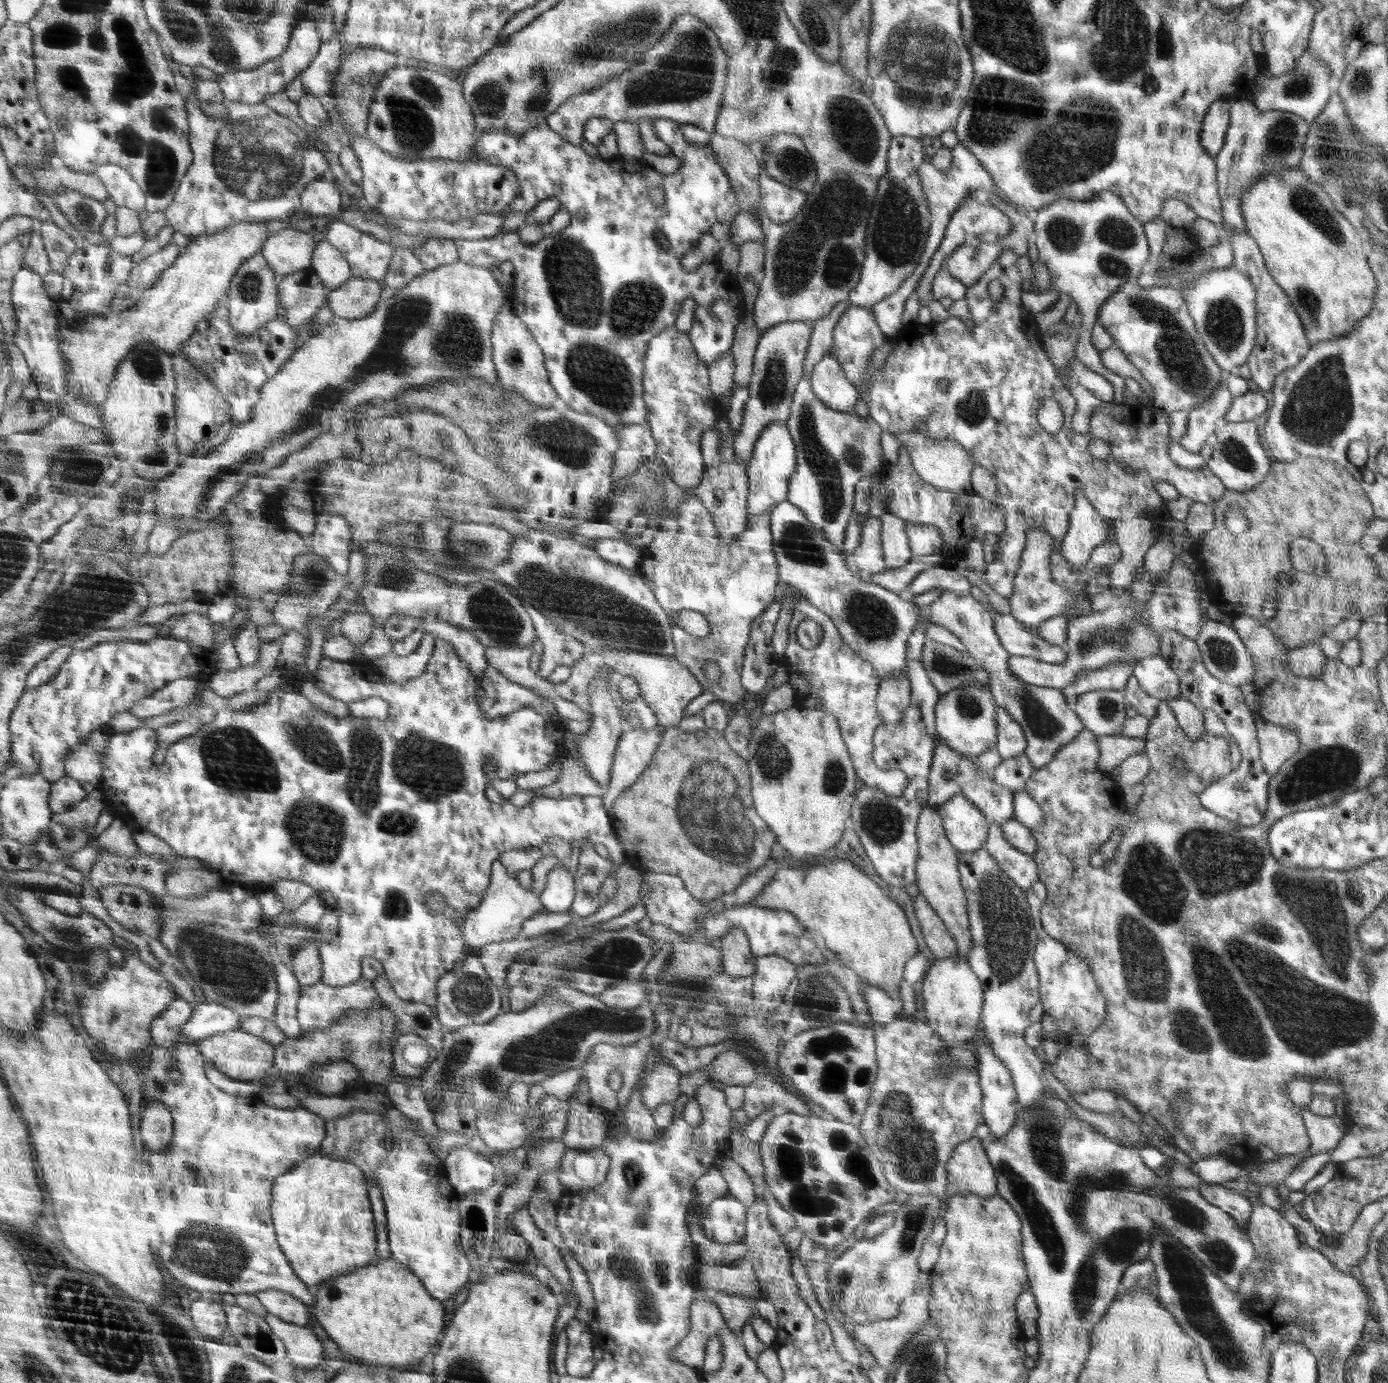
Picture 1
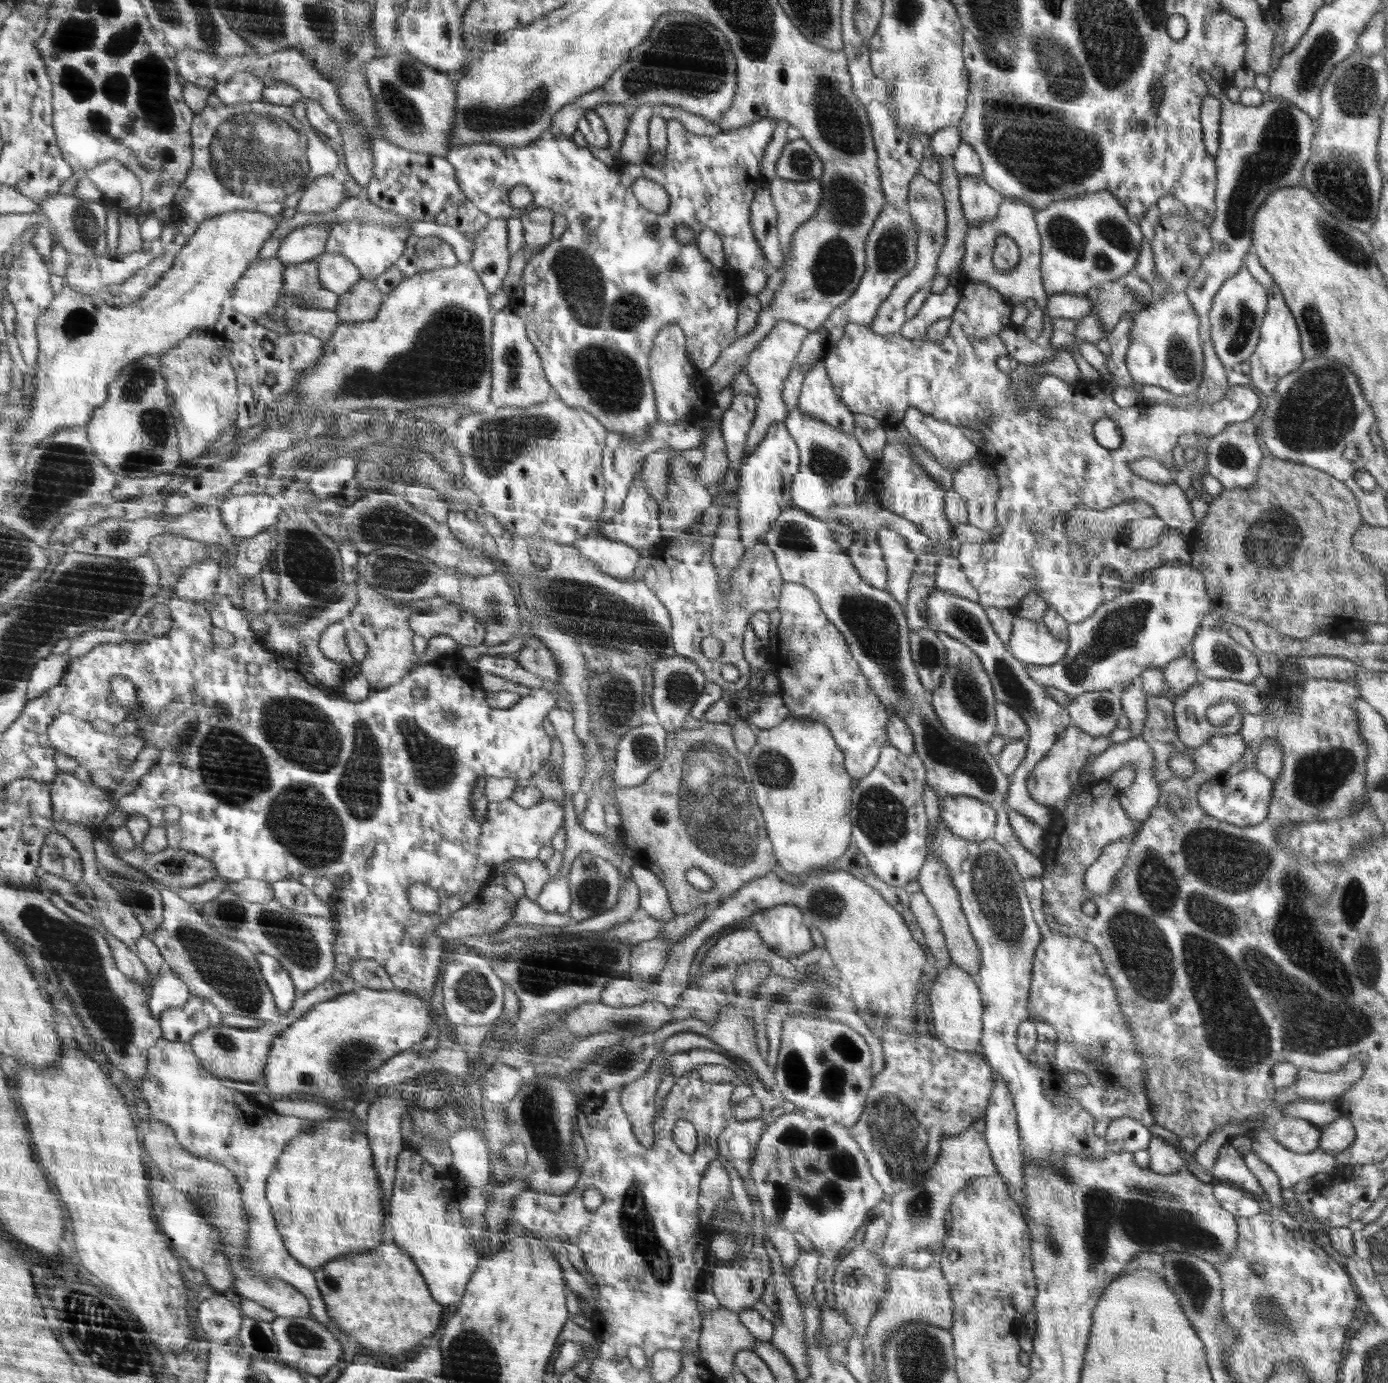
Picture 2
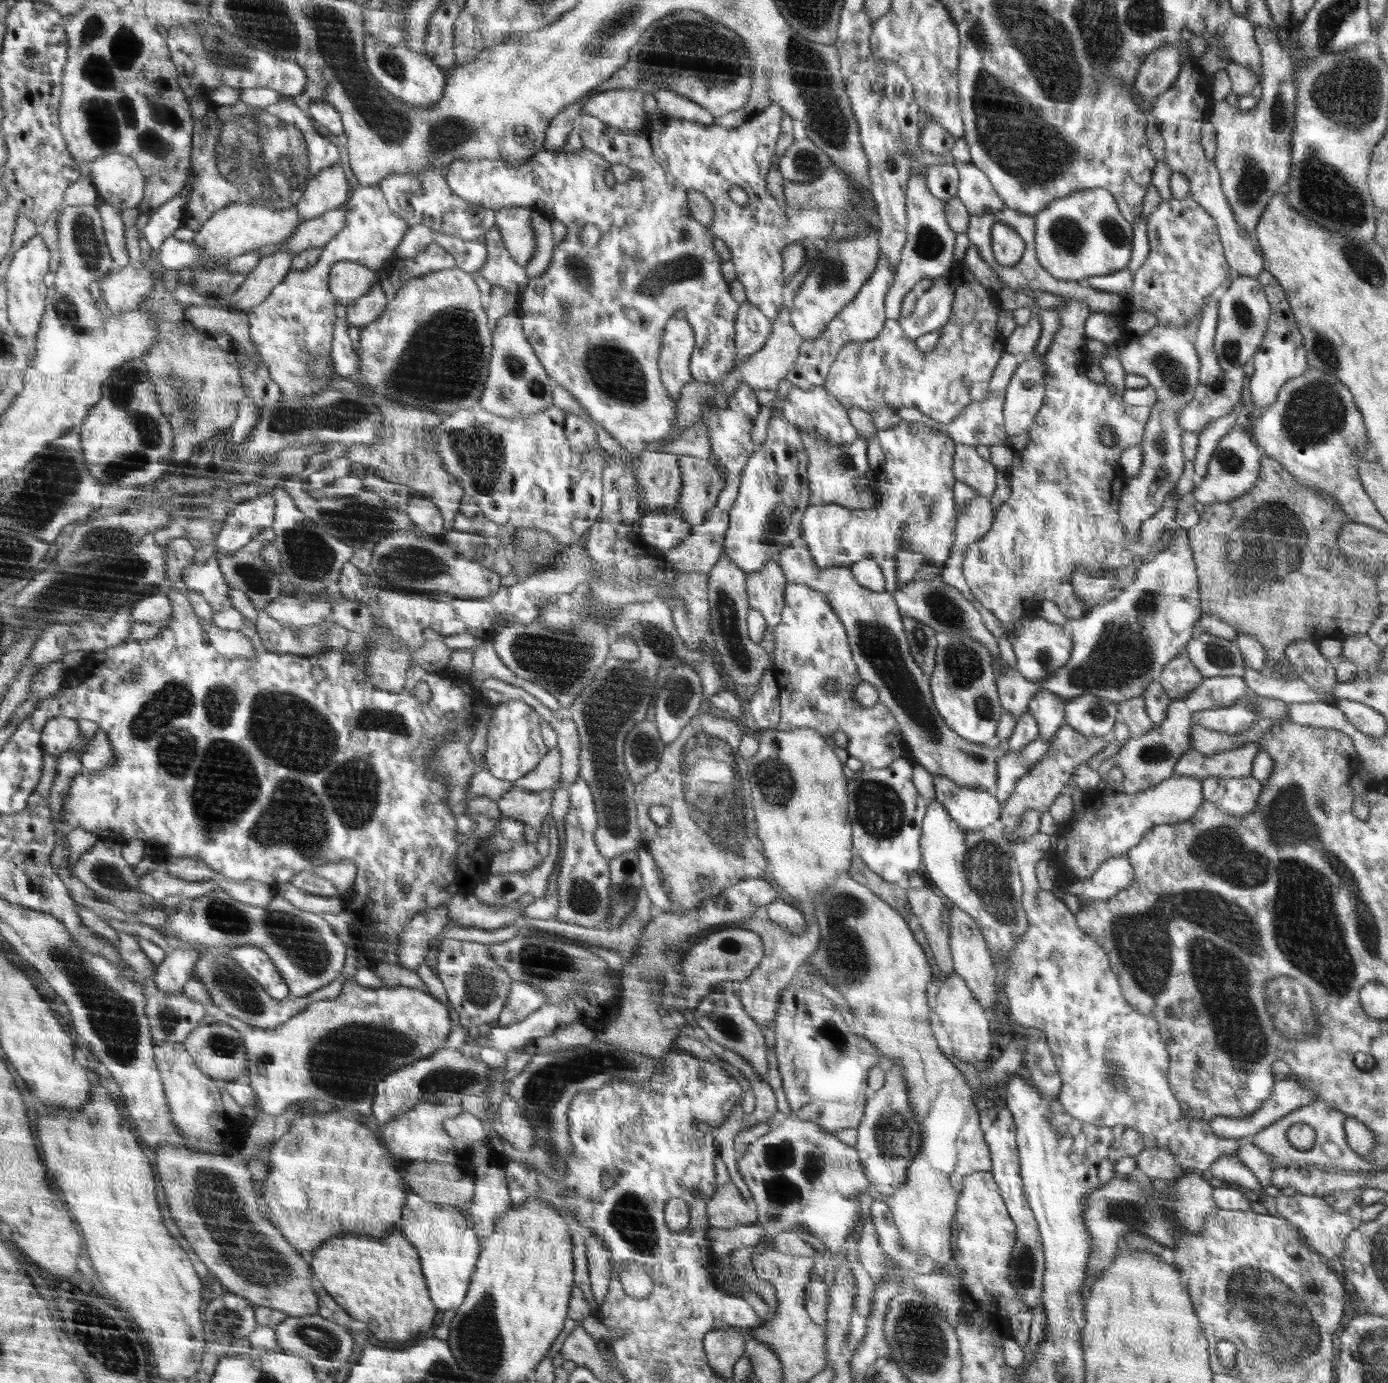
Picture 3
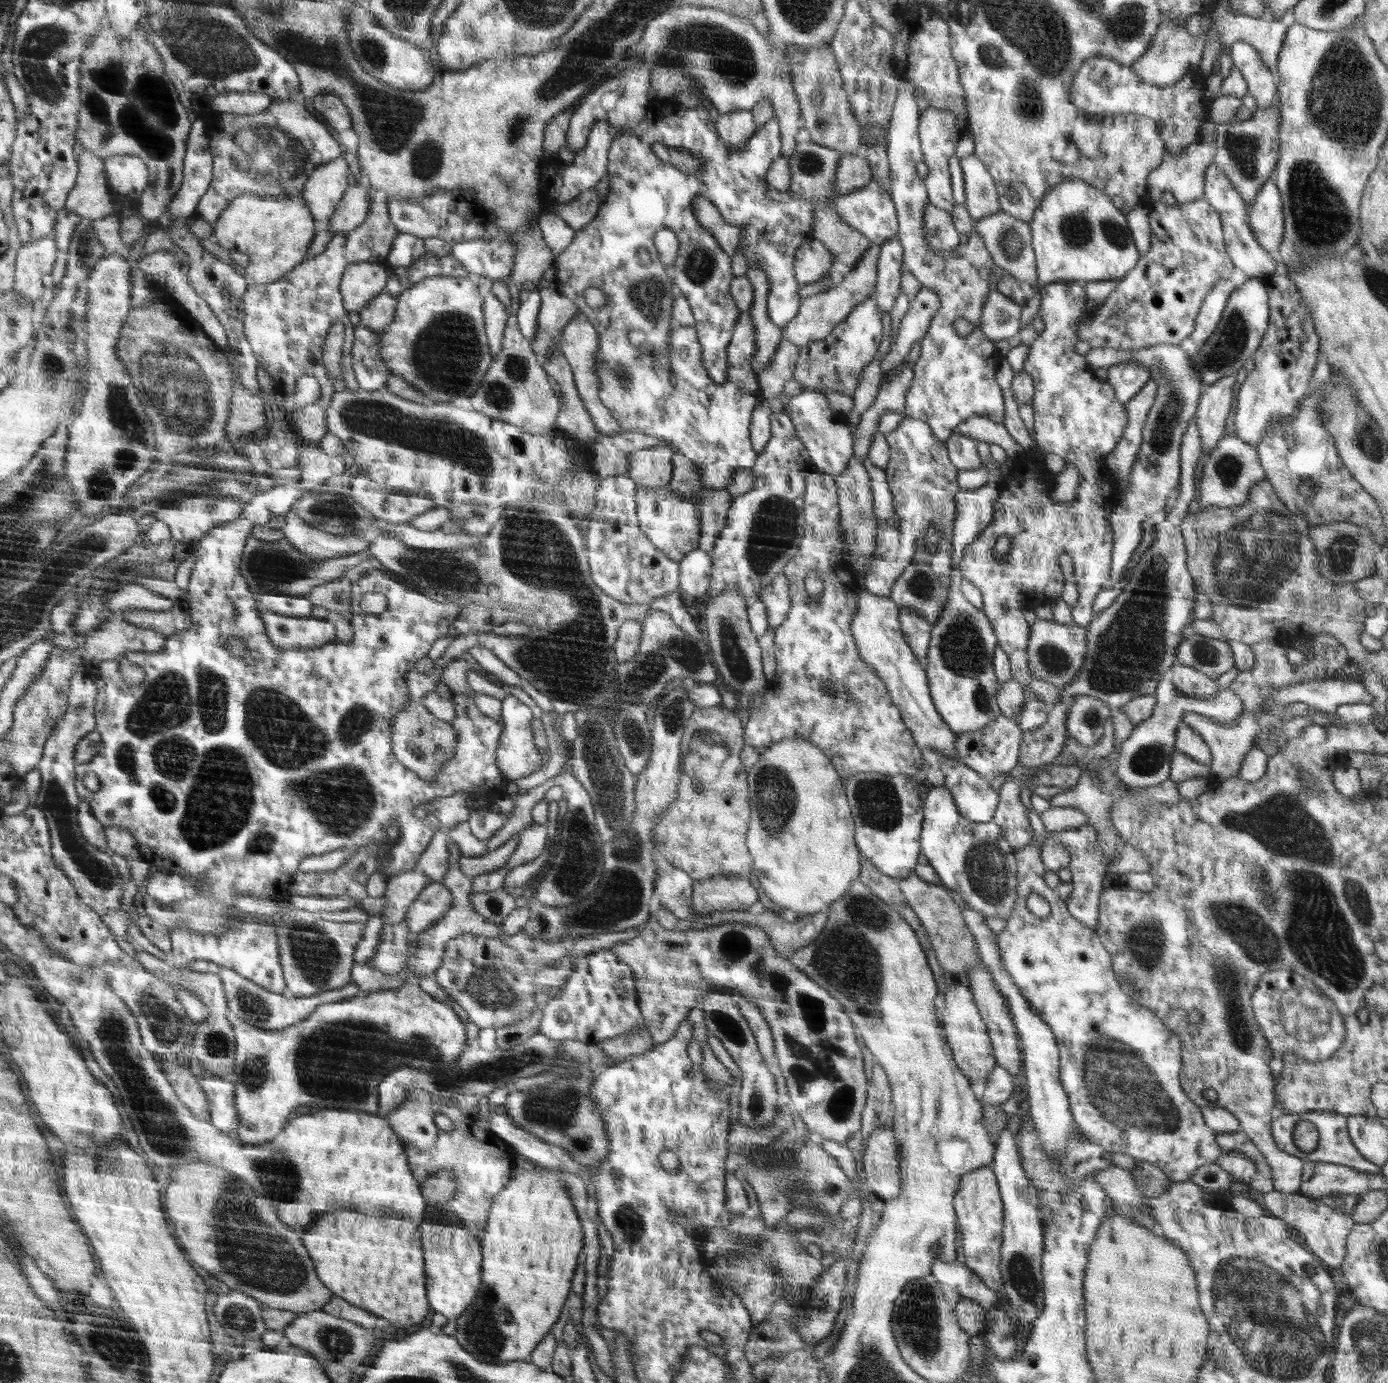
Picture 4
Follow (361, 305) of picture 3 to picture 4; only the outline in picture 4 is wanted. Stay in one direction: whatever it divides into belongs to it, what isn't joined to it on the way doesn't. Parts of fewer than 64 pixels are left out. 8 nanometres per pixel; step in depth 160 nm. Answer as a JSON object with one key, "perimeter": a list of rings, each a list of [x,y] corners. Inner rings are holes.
{"perimeter":[[[386,292],[380,293],[364,310],[358,312],[361,325],[371,328],[373,331],[380,334],[395,320],[394,308],[397,307],[396,299],[394,295]]]}

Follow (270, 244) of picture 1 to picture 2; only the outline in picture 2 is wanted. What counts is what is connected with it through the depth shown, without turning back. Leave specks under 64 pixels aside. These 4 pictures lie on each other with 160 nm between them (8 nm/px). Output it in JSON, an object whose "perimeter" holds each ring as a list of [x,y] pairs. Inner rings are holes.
{"perimeter":[[[307,224],[296,228],[285,236],[275,257],[285,266],[310,261],[321,255],[332,232],[332,224]]]}

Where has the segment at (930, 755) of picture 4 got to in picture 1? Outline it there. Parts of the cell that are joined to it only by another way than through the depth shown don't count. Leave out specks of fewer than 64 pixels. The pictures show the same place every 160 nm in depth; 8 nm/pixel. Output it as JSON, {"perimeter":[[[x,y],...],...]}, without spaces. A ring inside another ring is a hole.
{"perimeter":[[[956,795],[937,805],[947,839],[957,852],[974,852],[987,841],[990,821],[966,797]]]}

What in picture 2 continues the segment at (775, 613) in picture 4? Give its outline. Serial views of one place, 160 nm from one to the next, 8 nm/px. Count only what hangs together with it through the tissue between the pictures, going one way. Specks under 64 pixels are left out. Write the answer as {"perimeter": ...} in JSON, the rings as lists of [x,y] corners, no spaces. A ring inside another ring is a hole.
{"perimeter":[[[694,526],[684,528],[683,533],[673,537],[674,546],[666,546],[662,554],[656,556],[654,566],[646,572],[643,582],[659,597],[671,616],[671,639],[675,654],[694,659],[695,665],[704,675],[706,682],[720,684],[727,695],[744,689],[751,679],[748,661],[743,655],[743,634],[750,618],[760,611],[768,612],[778,609],[780,592],[782,592],[782,576],[774,554],[765,544],[765,537],[752,550],[745,550],[738,562],[736,572],[732,574],[730,592],[724,595],[723,584],[719,582],[714,560],[711,556],[713,546],[708,542],[694,542]],[[707,636],[713,636],[723,642],[723,651],[719,658],[708,659],[702,654],[700,642]],[[732,664],[739,670],[736,682],[723,679],[722,666]]]}

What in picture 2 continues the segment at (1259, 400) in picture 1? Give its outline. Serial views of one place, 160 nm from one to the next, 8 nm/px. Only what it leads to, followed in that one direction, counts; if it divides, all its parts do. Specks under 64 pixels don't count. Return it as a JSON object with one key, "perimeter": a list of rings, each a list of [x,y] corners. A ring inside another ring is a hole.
{"perimeter":[[[959,280],[958,284],[955,286],[959,290],[959,303],[957,304],[954,314],[951,316],[951,325],[948,327],[947,338],[940,340],[940,342],[926,342],[925,337],[918,338],[906,338],[902,336],[902,333],[892,333],[892,334],[876,334],[872,332],[868,327],[863,327],[857,325],[856,323],[848,324],[846,329],[844,329],[843,337],[836,342],[836,346],[833,346],[830,351],[827,352],[823,363],[816,363],[804,377],[804,382],[802,383],[801,393],[798,399],[798,407],[804,414],[810,415],[811,417],[816,417],[818,420],[823,420],[829,425],[835,426],[840,430],[843,430],[847,433],[852,433],[852,430],[855,425],[855,413],[866,414],[868,416],[874,417],[876,420],[883,421],[888,420],[888,422],[897,422],[901,424],[902,419],[904,418],[904,412],[908,408],[918,408],[924,412],[933,416],[938,420],[948,422],[954,426],[969,426],[969,428],[975,428],[976,430],[981,430],[983,438],[985,441],[982,444],[983,454],[986,458],[986,463],[991,465],[993,468],[996,477],[998,477],[998,483],[1000,485],[1000,492],[998,500],[995,504],[995,517],[997,518],[997,524],[1002,528],[1002,534],[995,540],[989,541],[984,545],[979,545],[978,543],[962,543],[959,548],[959,554],[956,556],[959,560],[959,564],[962,568],[964,574],[971,582],[973,588],[978,592],[978,601],[982,608],[1000,608],[1000,610],[1008,610],[1008,612],[1015,613],[1015,610],[1020,608],[1020,601],[1025,598],[1026,595],[1029,595],[1030,592],[1037,592],[1047,604],[1047,607],[1054,609],[1056,613],[1064,620],[1070,623],[1082,622],[1086,618],[1092,616],[1092,612],[1095,612],[1098,609],[1098,606],[1104,601],[1104,594],[1101,592],[1101,586],[1099,583],[1099,577],[1105,572],[1112,572],[1114,575],[1117,575],[1122,579],[1126,584],[1131,583],[1140,572],[1146,572],[1146,570],[1154,570],[1159,568],[1159,566],[1166,565],[1166,563],[1184,563],[1184,565],[1190,565],[1192,563],[1192,558],[1190,558],[1190,551],[1187,546],[1185,535],[1190,533],[1196,528],[1194,515],[1192,514],[1191,509],[1191,500],[1187,493],[1182,491],[1180,487],[1173,481],[1170,484],[1158,484],[1150,482],[1145,478],[1136,476],[1130,469],[1129,465],[1134,460],[1140,458],[1141,456],[1148,456],[1162,463],[1165,467],[1168,467],[1169,470],[1175,468],[1175,462],[1173,461],[1173,449],[1178,446],[1178,437],[1186,434],[1186,432],[1194,433],[1199,432],[1204,438],[1209,438],[1220,434],[1227,426],[1237,422],[1244,422],[1245,420],[1251,420],[1254,416],[1254,412],[1258,410],[1260,406],[1260,401],[1258,395],[1250,389],[1250,386],[1242,386],[1241,384],[1232,384],[1226,389],[1224,396],[1209,404],[1209,402],[1203,402],[1199,400],[1196,396],[1193,396],[1193,403],[1190,407],[1174,407],[1170,403],[1161,403],[1154,405],[1134,405],[1131,407],[1121,407],[1118,406],[1112,400],[1112,393],[1116,387],[1132,387],[1134,382],[1130,376],[1129,370],[1127,369],[1125,363],[1125,354],[1127,353],[1127,348],[1130,346],[1132,340],[1131,328],[1132,328],[1132,319],[1131,312],[1126,312],[1121,319],[1115,324],[1115,327],[1111,330],[1109,335],[1109,341],[1111,344],[1111,353],[1110,356],[1107,356],[1108,368],[1110,372],[1110,377],[1106,380],[1100,380],[1095,383],[1088,383],[1086,380],[1075,381],[1073,378],[1064,381],[1061,378],[1058,378],[1054,375],[1043,374],[1043,378],[1038,380],[1035,386],[1034,397],[1035,401],[1033,402],[1033,409],[1029,411],[1021,411],[1021,404],[1017,399],[1018,396],[1015,394],[1014,388],[1012,388],[1011,380],[1008,378],[1006,373],[1003,373],[996,366],[996,360],[1001,356],[1008,356],[1006,347],[999,340],[999,332],[1004,328],[1010,328],[1014,325],[1011,321],[1012,316],[1012,306],[1006,302],[1005,298],[996,290],[993,289],[989,284],[986,284],[982,281],[965,281]],[[1044,409],[1047,414],[1042,414],[1040,410]],[[988,413],[993,414],[990,418]],[[1101,418],[1109,418],[1113,420],[1122,433],[1122,442],[1118,448],[1109,451],[1107,448],[1100,446],[1096,437],[1094,436],[1093,430],[1094,425]],[[1141,498],[1144,502],[1147,502],[1154,508],[1155,514],[1162,519],[1166,524],[1165,531],[1160,535],[1158,544],[1156,547],[1152,548],[1130,548],[1126,547],[1126,542],[1122,534],[1113,536],[1109,538],[1108,541],[1103,541],[1098,535],[1091,535],[1091,538],[1088,541],[1084,541],[1082,545],[1078,543],[1072,543],[1065,533],[1065,524],[1067,523],[1068,517],[1071,517],[1071,510],[1078,508],[1080,505],[1084,505],[1089,509],[1094,509],[1100,512],[1101,510],[1112,508],[1118,504],[1124,502],[1132,501],[1135,499]]]}

